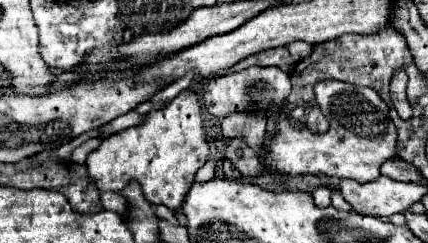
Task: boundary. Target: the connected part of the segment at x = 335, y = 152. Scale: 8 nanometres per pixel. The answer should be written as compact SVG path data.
M320 80L314 84L316 102L322 110L322 114L328 118L330 128L326 134L310 134L306 128L298 130L294 128L284 116L280 116L278 122L278 134L272 142L268 142L268 164L272 170L282 174L326 174L326 176L338 176L338 178L352 178L360 184L372 182L380 178L380 166L386 160L396 158L396 126L392 118L388 116L388 106L384 100L370 88L346 84L340 80Z

